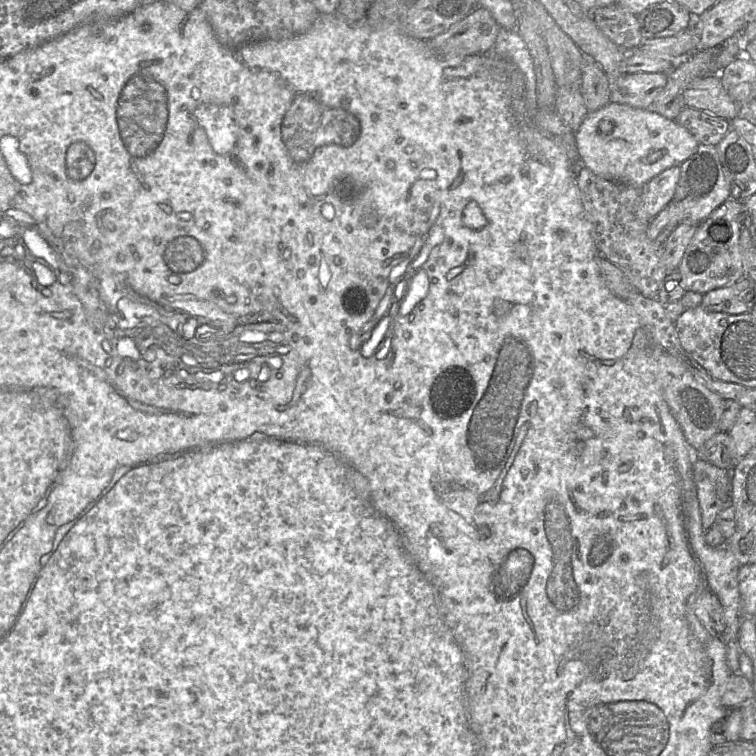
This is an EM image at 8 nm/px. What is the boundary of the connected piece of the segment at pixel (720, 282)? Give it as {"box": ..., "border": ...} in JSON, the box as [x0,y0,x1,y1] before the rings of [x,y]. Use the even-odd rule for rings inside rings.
{"box":[677,197,745,294],"border":[[[729,197],[697,225],[677,267],[681,274],[681,285],[685,291],[705,294],[713,289],[735,283],[745,276],[739,244],[744,218],[743,201]]]}

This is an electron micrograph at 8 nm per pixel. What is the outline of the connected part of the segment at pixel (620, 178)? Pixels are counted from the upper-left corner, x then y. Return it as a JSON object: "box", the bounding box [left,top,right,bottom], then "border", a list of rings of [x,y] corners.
{"box":[575,102,700,187],"border":[[[612,102],[594,112],[589,112],[575,132],[575,141],[580,166],[586,166],[602,178],[632,187],[642,187],[664,170],[680,166],[696,152],[700,145],[696,138],[676,121],[669,120],[650,109]]]}

